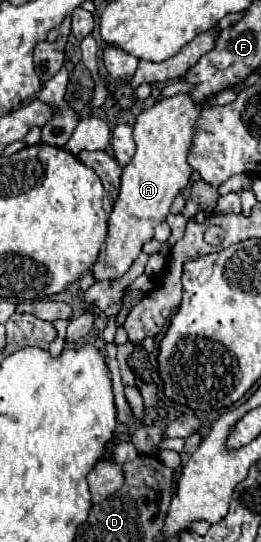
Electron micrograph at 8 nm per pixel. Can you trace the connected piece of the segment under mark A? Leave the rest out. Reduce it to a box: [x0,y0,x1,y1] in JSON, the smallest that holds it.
[93,89,237,281]

